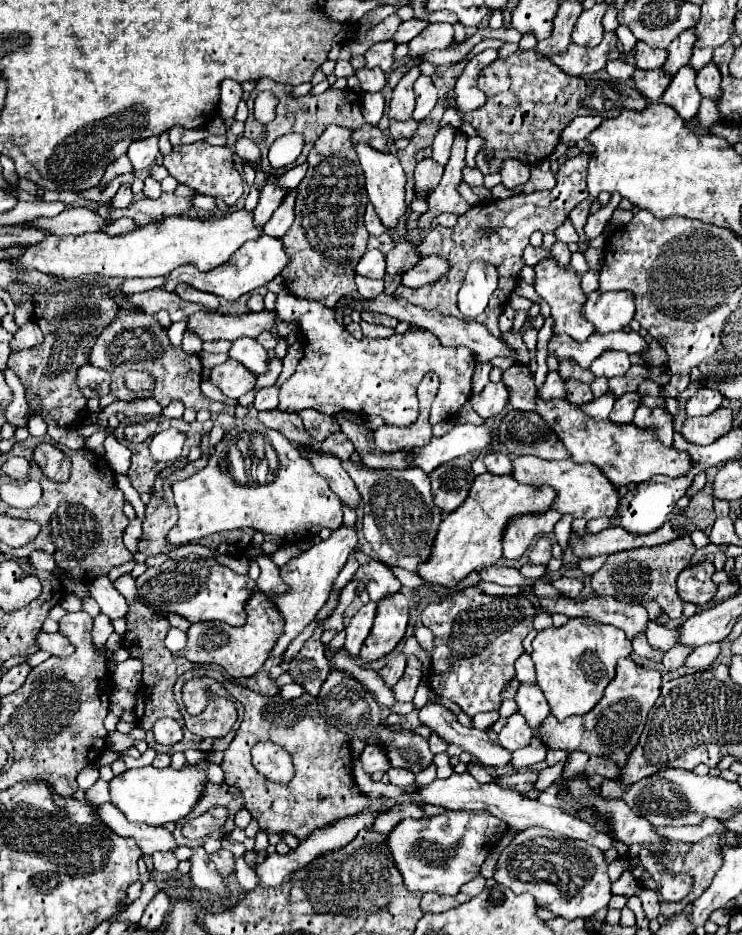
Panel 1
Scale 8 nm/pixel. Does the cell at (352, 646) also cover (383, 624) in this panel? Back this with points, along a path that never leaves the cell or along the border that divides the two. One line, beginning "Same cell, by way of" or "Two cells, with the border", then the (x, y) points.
Two cells, with the border (360, 661), (359, 656), (362, 645), (368, 638), (376, 618), (377, 602)

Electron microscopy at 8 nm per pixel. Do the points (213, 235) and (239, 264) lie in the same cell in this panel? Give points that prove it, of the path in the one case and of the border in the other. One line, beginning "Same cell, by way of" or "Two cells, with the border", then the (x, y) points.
Two cells, with the border (208, 271), (213, 271), (216, 270), (216, 267), (223, 266), (240, 247), (244, 246), (244, 243), (255, 240)

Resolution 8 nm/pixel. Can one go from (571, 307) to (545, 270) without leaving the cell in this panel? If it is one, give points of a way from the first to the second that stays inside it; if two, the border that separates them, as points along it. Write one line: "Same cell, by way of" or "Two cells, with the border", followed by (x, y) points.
Same cell, by way of (552, 293)

